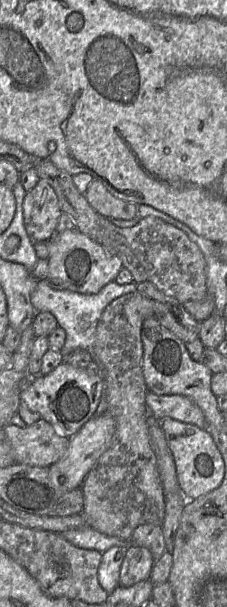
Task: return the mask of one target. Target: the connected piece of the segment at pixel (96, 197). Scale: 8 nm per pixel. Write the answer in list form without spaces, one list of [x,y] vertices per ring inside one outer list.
[[[97,179],[90,182],[84,195],[94,210],[104,217],[110,219],[132,219],[137,217],[137,204],[115,197]]]

